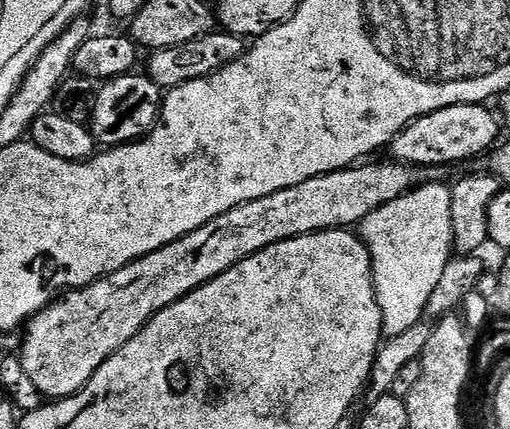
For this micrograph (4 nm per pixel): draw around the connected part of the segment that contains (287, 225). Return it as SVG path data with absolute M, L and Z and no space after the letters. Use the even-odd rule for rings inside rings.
M367 161L362 165L329 173L325 179L327 183L332 183L332 187L319 187L323 185L313 185L312 181L301 181L301 185L293 185L289 189L269 193L269 197L261 197L257 201L249 201L245 205L229 209L229 213L221 213L221 217L209 221L201 229L117 269L111 275L103 276L96 283L60 294L25 327L27 336L23 339L21 362L33 385L40 394L51 401L74 395L89 382L95 370L110 355L116 355L157 313L181 301L186 295L193 293L201 285L213 281L221 273L233 269L233 265L253 257L253 253L261 253L261 249L269 249L269 245L277 245L293 237L312 235L318 231L354 228L362 219L369 217L371 211L381 209L381 205L389 205L389 201L397 201L397 197L415 190L424 183L442 183L448 178L446 175L449 173L447 167L413 167L398 161L371 162L375 161Z

